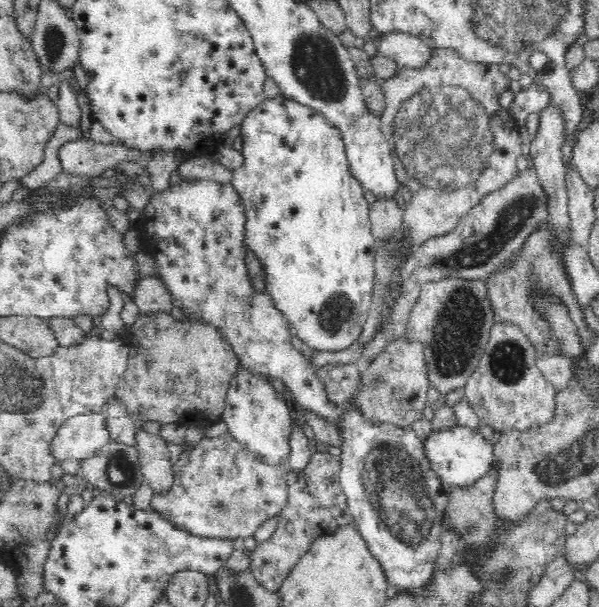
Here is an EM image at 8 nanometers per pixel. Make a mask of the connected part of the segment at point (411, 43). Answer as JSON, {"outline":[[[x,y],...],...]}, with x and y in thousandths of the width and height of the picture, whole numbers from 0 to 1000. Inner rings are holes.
{"outline":[[[644,54],[631,66],[633,86],[663,102],[664,112],[703,114],[721,92],[720,81],[703,63],[681,54]]]}

